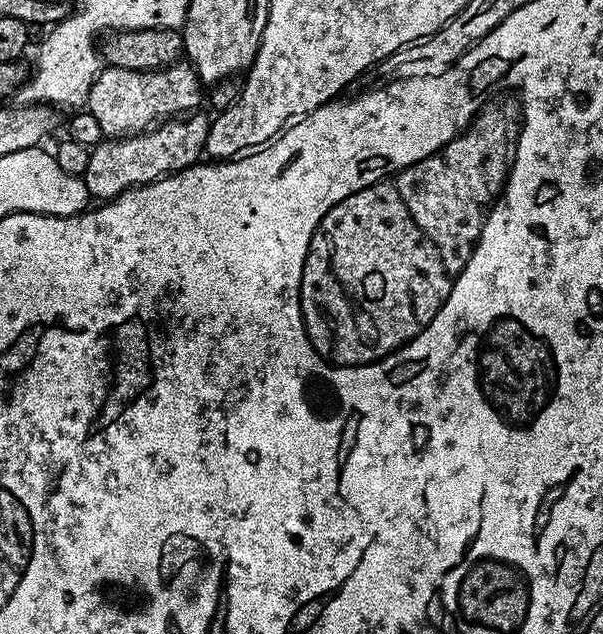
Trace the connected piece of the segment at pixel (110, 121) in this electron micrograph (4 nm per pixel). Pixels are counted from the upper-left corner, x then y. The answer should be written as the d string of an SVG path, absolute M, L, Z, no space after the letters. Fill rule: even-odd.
M189 63L168 65L166 69L150 69L149 71L133 71L122 69L116 65L100 68L97 79L89 91L85 102L86 112L101 123L104 138L131 137L135 133L145 133L156 123L170 118L172 115L187 115L198 110L205 101L205 89L195 74L195 68Z

